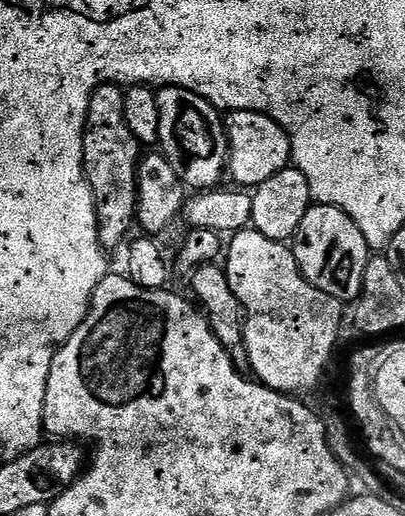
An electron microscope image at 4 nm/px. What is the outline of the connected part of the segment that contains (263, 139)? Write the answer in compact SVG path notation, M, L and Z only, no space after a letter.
M228 111L225 115L227 124L227 171L232 184L243 189L260 187L273 173L281 173L291 163L291 142L273 121L270 115L256 111Z

